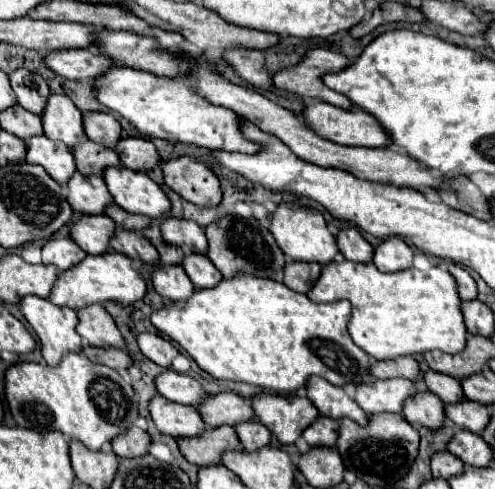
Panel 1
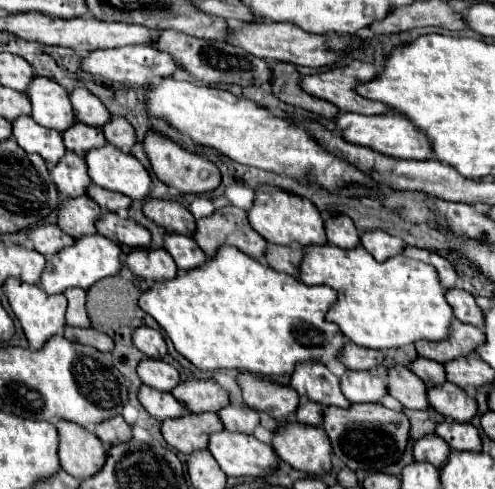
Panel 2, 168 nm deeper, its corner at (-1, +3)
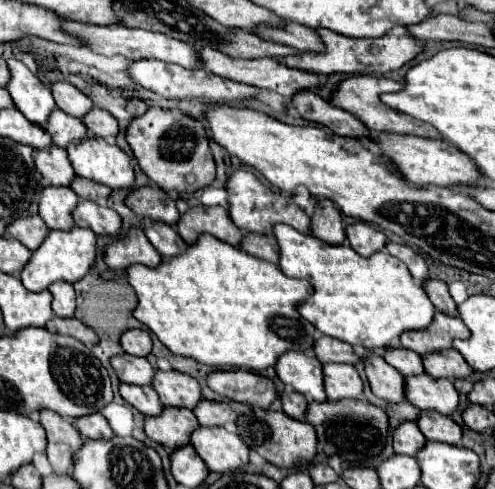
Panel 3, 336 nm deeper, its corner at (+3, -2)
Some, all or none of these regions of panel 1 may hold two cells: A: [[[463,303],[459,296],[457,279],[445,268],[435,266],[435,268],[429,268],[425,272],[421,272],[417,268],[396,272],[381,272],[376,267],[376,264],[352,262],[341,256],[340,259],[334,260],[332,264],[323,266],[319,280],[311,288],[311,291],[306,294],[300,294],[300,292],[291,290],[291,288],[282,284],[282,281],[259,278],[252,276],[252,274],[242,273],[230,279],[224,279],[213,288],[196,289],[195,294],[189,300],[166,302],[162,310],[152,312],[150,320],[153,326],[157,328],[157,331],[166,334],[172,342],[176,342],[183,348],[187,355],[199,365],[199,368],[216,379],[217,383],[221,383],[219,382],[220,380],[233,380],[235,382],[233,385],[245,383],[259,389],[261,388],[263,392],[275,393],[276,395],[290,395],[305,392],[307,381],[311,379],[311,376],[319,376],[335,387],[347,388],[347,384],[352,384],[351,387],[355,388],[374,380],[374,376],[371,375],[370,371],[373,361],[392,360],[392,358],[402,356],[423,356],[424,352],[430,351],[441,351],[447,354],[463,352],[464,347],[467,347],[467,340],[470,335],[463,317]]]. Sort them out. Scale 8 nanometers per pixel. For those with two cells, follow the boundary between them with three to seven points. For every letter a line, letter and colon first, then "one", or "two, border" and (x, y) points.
A: two, border (306, 294), (317, 303), (345, 299), (351, 305), (348, 334), (374, 360)

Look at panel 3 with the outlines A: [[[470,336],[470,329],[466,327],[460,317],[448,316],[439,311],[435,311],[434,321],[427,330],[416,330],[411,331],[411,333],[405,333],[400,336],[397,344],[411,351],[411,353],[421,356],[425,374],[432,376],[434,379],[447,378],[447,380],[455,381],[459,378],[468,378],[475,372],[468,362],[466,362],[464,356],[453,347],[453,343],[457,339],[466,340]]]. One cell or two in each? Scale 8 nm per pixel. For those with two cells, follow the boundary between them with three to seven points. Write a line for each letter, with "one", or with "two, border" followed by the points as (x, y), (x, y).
A: two, border (452, 348), (432, 352), (422, 358)

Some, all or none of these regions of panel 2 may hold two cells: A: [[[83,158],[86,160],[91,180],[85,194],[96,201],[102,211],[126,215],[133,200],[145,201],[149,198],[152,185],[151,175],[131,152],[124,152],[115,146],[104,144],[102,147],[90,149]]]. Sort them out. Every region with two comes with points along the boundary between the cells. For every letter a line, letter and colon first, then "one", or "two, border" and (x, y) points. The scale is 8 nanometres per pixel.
A: two, border (91, 182), (93, 181), (99, 186), (119, 191), (133, 199)

